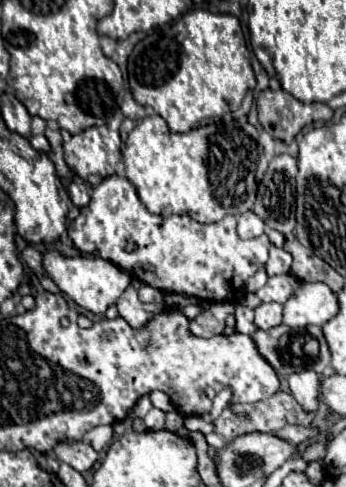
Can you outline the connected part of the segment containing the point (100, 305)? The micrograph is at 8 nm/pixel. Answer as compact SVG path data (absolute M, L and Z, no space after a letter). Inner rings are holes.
M47 251L43 257L43 267L67 297L71 297L81 309L87 309L87 311L97 313L97 315L103 315L111 305L117 305L121 293L127 287L131 287L129 273L121 271L117 265L113 265L105 259L63 257L57 251Z

